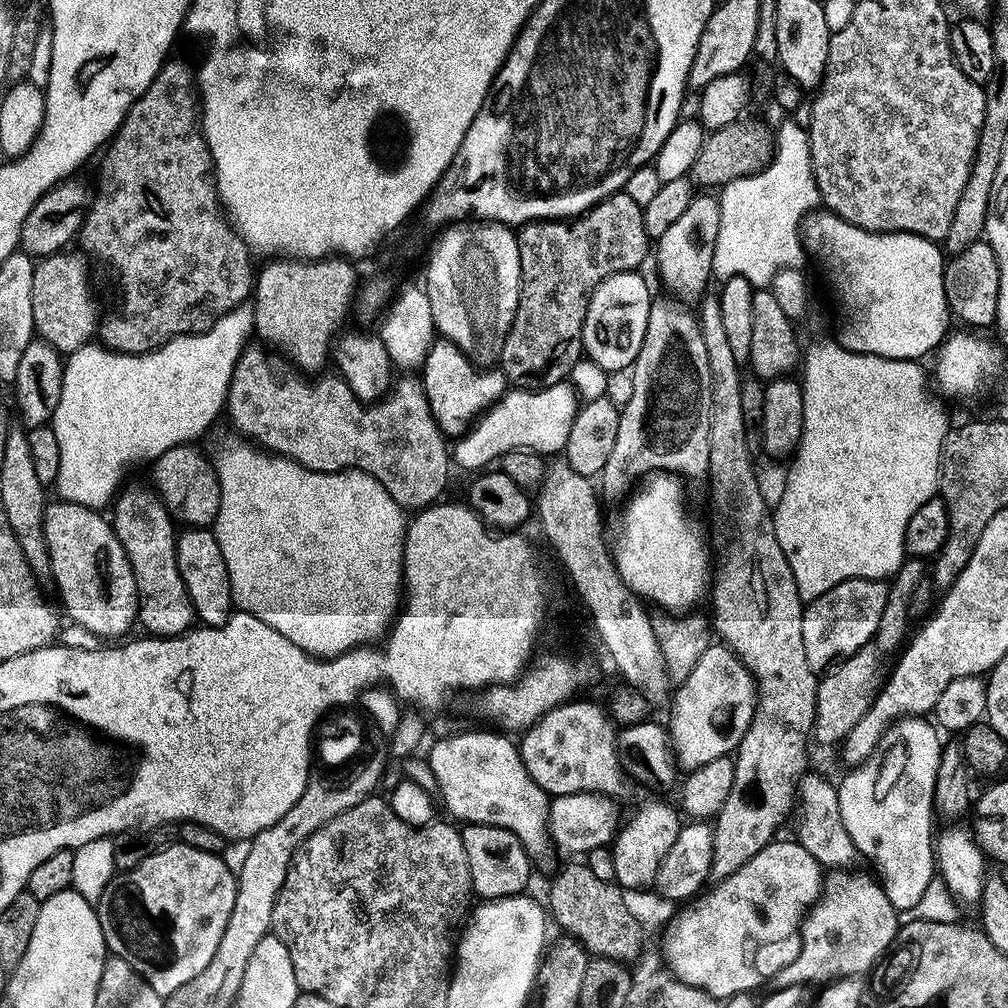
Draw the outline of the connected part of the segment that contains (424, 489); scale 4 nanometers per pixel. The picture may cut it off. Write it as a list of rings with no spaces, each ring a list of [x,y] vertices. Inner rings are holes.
[[[252,342],[245,348],[234,366],[234,374],[228,387],[226,416],[236,423],[241,437],[258,442],[261,449],[276,453],[277,456],[296,460],[301,466],[314,472],[340,472],[344,469],[368,472],[380,480],[390,497],[394,498],[394,502],[405,510],[423,510],[443,497],[440,495],[448,484],[450,444],[436,425],[423,383],[417,377],[416,380],[412,377],[415,375],[401,375],[404,377],[401,380],[399,377],[393,383],[383,400],[368,403],[356,397],[343,376],[320,374],[309,378],[279,355],[271,356],[267,347],[264,349],[259,346],[264,347]]]

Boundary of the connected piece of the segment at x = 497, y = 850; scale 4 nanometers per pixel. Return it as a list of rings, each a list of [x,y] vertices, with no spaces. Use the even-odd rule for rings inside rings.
[[[465,823],[460,828],[460,837],[462,846],[466,846],[466,862],[470,862],[472,890],[481,901],[519,896],[527,889],[524,887],[532,876],[533,861],[510,830],[489,824]]]

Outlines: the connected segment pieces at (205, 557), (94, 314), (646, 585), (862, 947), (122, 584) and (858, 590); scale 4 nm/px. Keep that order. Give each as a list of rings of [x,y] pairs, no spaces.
[[[192,526],[181,531],[176,538],[176,557],[178,558],[178,574],[182,574],[182,582],[186,582],[190,602],[196,611],[196,620],[201,625],[220,628],[232,616],[234,605],[230,590],[230,574],[226,570],[226,558],[222,558],[222,550],[216,541],[216,533],[204,526]]]
[[[61,250],[53,256],[37,259],[33,270],[35,335],[50,342],[62,354],[77,352],[89,343],[97,335],[102,320],[101,309],[96,309],[96,296],[88,281],[89,261],[79,251],[72,251]]]
[[[671,474],[649,475],[624,508],[614,547],[616,570],[629,590],[645,601],[653,600],[660,608],[669,608],[672,614],[695,609],[692,607],[703,596],[705,599],[710,588],[708,548],[700,541],[700,532],[684,509],[680,484]]]
[[[832,870],[823,877],[820,896],[804,917],[802,943],[799,945],[796,957],[774,977],[777,989],[800,985],[823,986],[833,980],[863,977],[871,973],[891,949],[898,931],[896,907],[890,902],[890,898],[886,898],[883,883],[877,882],[871,875],[863,876],[862,873],[854,871]]]
[[[54,500],[44,507],[43,530],[49,552],[50,576],[51,579],[56,579],[56,588],[64,599],[63,611],[72,615],[71,623],[82,625],[98,638],[124,635],[127,637],[132,623],[137,623],[140,603],[130,558],[126,558],[126,550],[122,550],[122,542],[118,542],[118,534],[113,530],[111,521],[97,509]]]
[[[854,578],[838,582],[838,586],[826,590],[818,599],[807,601],[802,618],[802,641],[812,672],[823,673],[873,643],[886,607],[888,587],[884,580]]]

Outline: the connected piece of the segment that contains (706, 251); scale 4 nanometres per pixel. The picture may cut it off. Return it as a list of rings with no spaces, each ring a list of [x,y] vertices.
[[[696,194],[686,206],[686,210],[675,219],[674,224],[655,241],[654,260],[656,256],[656,268],[660,271],[660,280],[673,292],[671,295],[677,301],[696,302],[709,291],[708,280],[713,279],[712,263],[714,246],[718,242],[719,225],[719,199],[715,195]]]

